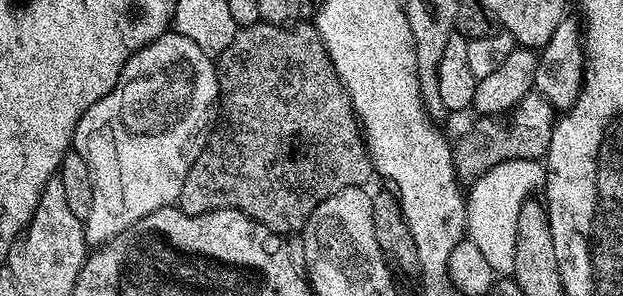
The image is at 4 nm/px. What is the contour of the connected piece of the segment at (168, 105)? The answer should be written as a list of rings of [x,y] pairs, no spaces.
[[[176,32],[160,34],[154,42],[130,56],[115,88],[83,112],[73,133],[72,149],[83,156],[87,172],[91,172],[91,212],[83,219],[85,240],[90,247],[105,245],[119,236],[119,232],[131,228],[131,224],[143,220],[143,216],[151,216],[151,212],[172,206],[180,199],[187,169],[185,145],[204,120],[209,105],[212,102],[214,105],[218,98],[214,59],[187,36]]]

